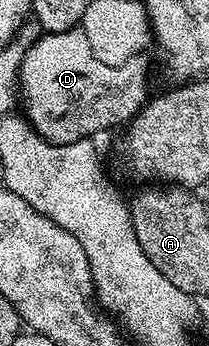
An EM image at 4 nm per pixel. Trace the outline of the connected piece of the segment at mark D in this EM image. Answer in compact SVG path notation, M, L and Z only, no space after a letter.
M81 26L72 27L69 31L39 34L26 49L18 73L17 94L20 96L20 107L26 110L26 122L33 127L36 134L52 143L90 139L96 136L94 134L97 131L106 131L109 127L121 128L129 124L148 102L146 86L150 83L150 63L146 59L147 56L141 54L113 67L96 61Z

